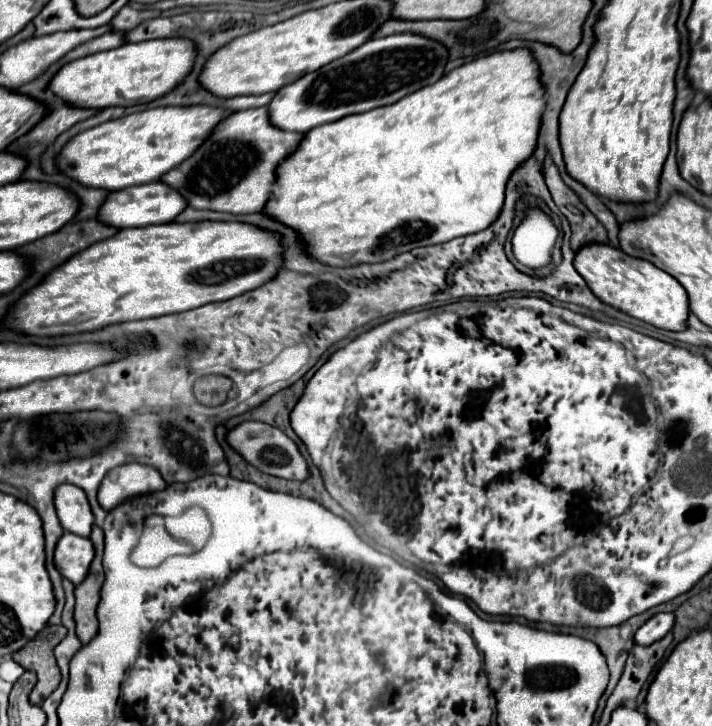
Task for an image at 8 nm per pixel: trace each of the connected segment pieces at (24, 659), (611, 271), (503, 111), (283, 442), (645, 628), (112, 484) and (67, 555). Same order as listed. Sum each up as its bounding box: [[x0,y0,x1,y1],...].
[[13,626,65,704],[573,242,689,330],[263,48,545,268],[227,422,309,480],[633,614,675,646],[99,462,167,510],[55,532,93,584]]

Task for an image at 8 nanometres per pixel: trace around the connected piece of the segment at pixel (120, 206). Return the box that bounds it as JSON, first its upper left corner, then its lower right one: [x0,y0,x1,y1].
[97,182,185,228]

